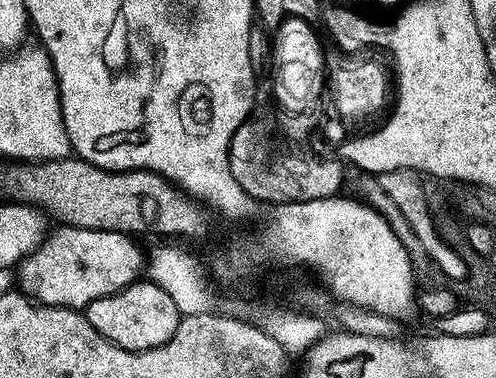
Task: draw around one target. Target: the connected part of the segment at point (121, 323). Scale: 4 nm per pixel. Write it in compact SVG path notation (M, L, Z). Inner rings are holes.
M139 280L120 292L92 300L84 313L88 324L110 342L125 350L151 350L163 346L176 332L180 315L168 292L149 280Z

